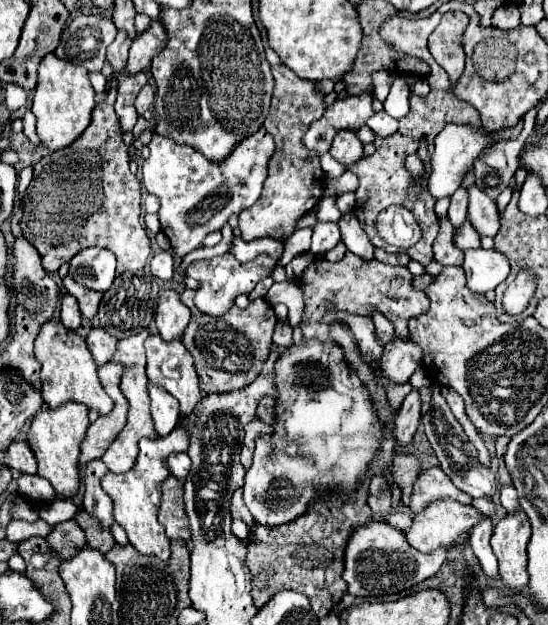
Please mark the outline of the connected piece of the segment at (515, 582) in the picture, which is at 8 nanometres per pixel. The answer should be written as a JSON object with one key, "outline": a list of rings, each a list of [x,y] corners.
{"outline":[[[524,511],[506,513],[492,531],[492,551],[498,559],[498,571],[504,585],[520,591],[528,583],[526,573],[526,545],[530,539],[530,523]]]}

